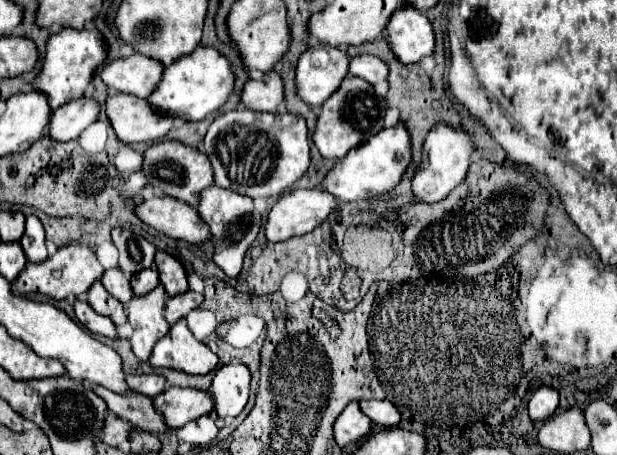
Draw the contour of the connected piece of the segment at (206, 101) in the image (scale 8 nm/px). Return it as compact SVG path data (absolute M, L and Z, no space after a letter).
M199 46L195 52L179 58L175 64L167 66L159 88L149 96L149 102L159 112L169 112L171 116L195 122L217 112L235 90L235 74L229 60L213 46Z

